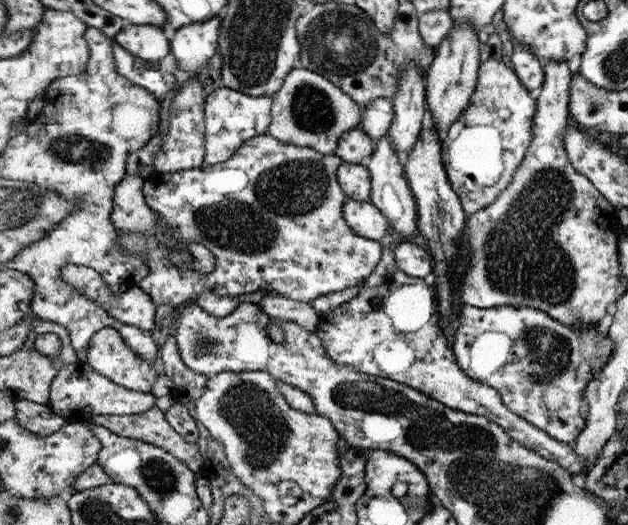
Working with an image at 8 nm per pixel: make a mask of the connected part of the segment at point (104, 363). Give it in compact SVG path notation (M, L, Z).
M113 327L99 330L95 338L91 340L88 362L93 365L97 372L108 376L117 384L139 392L151 393L153 384L155 384L155 380L159 376L154 364L151 364L149 360L143 360L133 348L129 348L123 335Z

